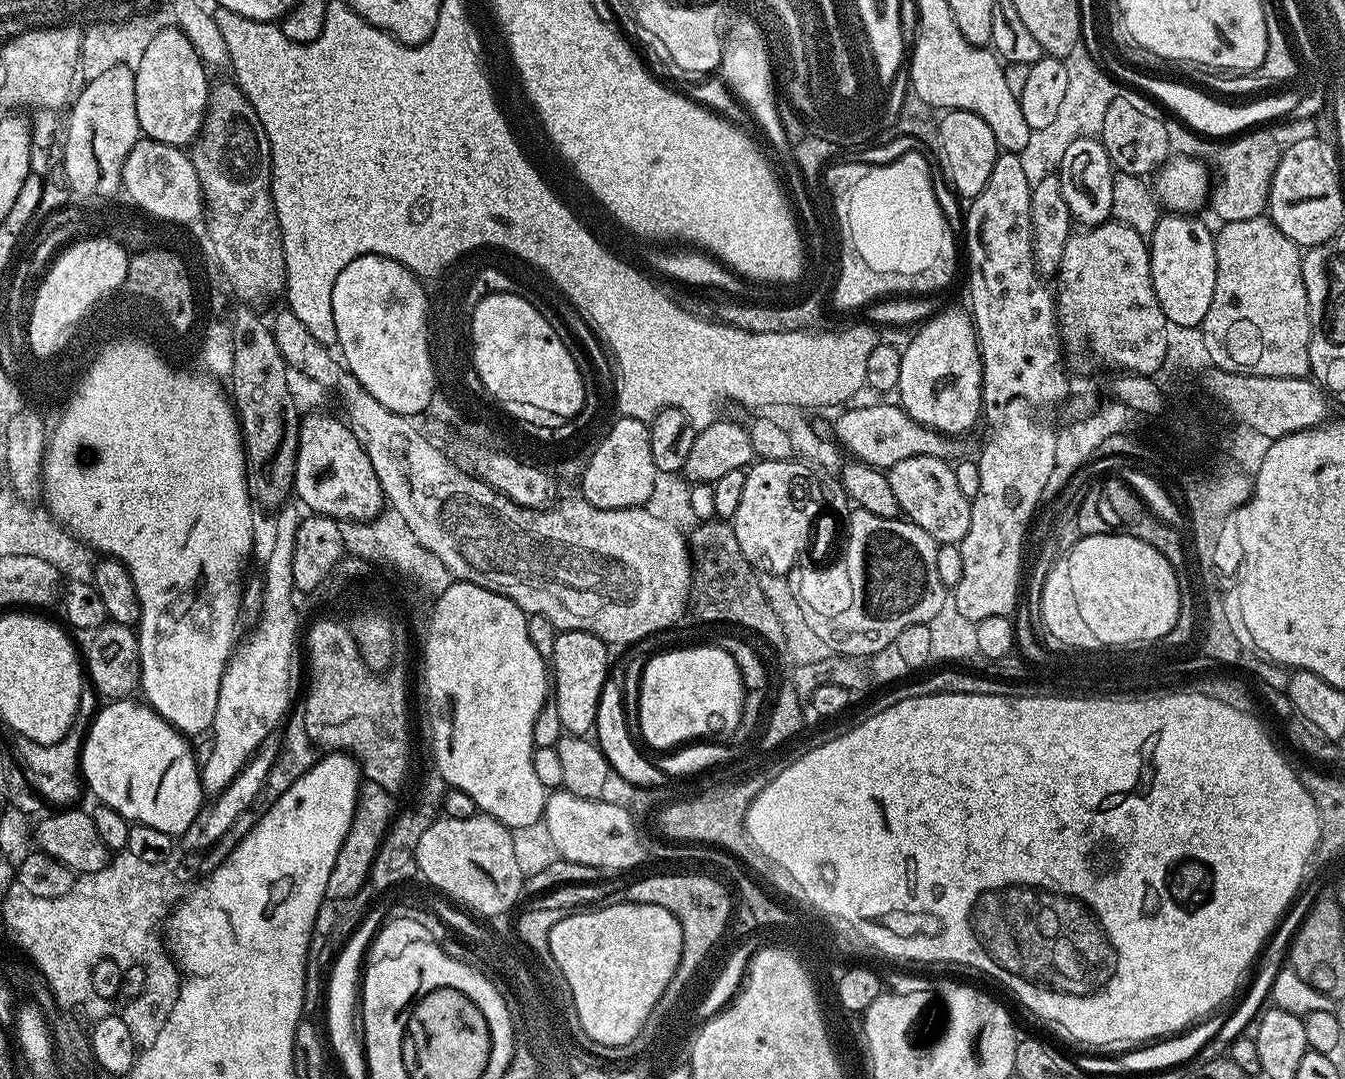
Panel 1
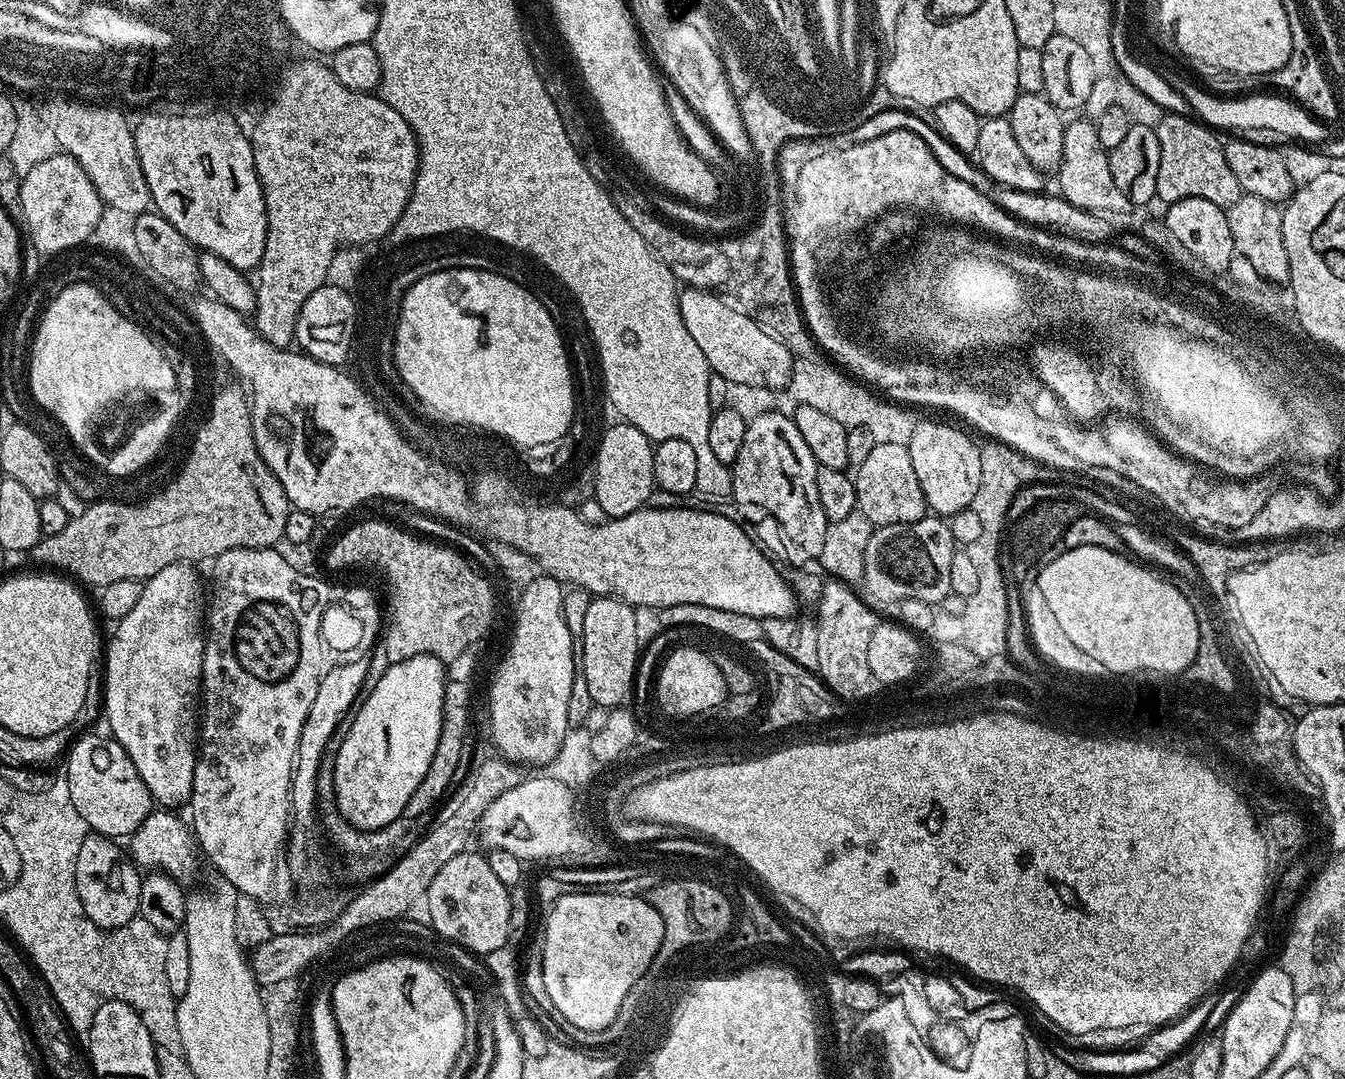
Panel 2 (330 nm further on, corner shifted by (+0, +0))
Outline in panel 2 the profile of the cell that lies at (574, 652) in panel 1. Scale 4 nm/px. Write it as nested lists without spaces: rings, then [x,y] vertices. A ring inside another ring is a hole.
[[[597,596],[590,602],[590,607],[586,610],[586,619],[582,625],[582,634],[578,637],[578,672],[582,677],[582,684],[584,680],[583,691],[591,698],[593,704],[598,706],[606,706],[607,708],[614,709],[621,707],[633,695],[633,681],[636,679],[637,663],[642,655],[642,642],[640,646],[640,632],[636,629],[636,616],[638,616],[637,609],[633,608],[632,605],[616,600],[612,596]]]

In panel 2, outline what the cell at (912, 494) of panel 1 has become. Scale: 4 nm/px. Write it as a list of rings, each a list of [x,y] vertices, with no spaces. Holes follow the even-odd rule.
[[[886,442],[876,444],[854,472],[856,484],[856,507],[873,526],[891,524],[917,524],[929,511],[922,486],[918,486],[918,474],[914,474],[914,462],[910,462],[907,444]]]

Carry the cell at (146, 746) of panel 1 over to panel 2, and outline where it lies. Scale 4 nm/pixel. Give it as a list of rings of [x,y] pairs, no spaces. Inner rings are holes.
[[[84,736],[75,741],[66,753],[70,798],[77,817],[89,824],[93,833],[113,838],[131,837],[154,810],[154,801],[142,774],[134,766],[130,754],[118,741],[104,736]]]

